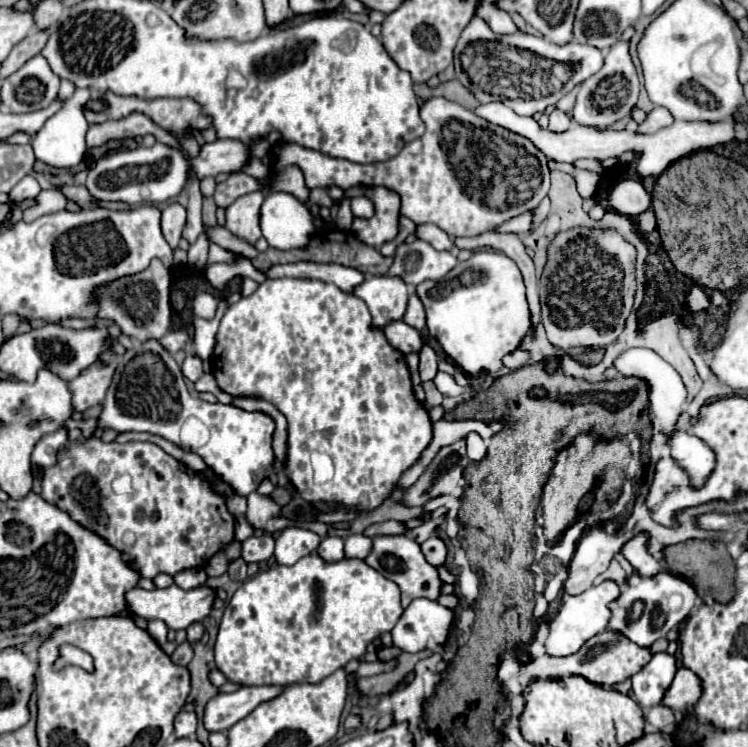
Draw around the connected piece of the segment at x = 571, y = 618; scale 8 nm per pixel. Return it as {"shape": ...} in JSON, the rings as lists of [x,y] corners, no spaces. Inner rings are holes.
{"shape":[[[602,581],[600,585],[594,585],[590,589],[586,589],[580,595],[572,595],[566,597],[560,605],[558,615],[550,621],[550,637],[546,641],[546,649],[550,655],[554,657],[564,657],[564,655],[572,655],[576,653],[590,637],[602,633],[612,617],[608,603],[616,601],[620,597],[620,585],[616,581]]]}

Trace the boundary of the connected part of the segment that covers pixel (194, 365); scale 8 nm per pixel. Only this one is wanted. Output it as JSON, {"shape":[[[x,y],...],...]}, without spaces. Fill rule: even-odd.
{"shape":[[[186,357],[184,365],[182,365],[182,373],[190,379],[190,381],[198,381],[202,375],[204,375],[204,369],[202,369],[202,359],[198,357]]]}

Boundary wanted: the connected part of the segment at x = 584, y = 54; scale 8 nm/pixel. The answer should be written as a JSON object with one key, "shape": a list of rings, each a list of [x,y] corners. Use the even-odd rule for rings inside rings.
{"shape":[[[472,17],[454,49],[454,67],[458,81],[462,81],[480,103],[498,99],[518,115],[534,115],[556,105],[574,85],[596,73],[602,67],[602,53],[590,45],[556,45],[544,37],[520,31],[498,35],[486,21]]]}

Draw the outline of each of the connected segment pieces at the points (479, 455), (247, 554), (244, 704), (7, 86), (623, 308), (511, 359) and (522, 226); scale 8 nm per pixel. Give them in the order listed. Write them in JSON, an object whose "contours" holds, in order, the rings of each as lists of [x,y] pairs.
{"contours":[[[[470,433],[466,437],[466,443],[468,443],[468,459],[470,461],[476,461],[478,463],[478,461],[482,461],[486,457],[488,449],[486,449],[484,441],[476,433]]],[[[254,535],[242,543],[242,559],[246,563],[268,561],[274,553],[274,539],[270,535]]],[[[250,685],[234,693],[218,693],[206,705],[204,725],[208,731],[228,731],[230,725],[250,715],[262,701],[282,695],[284,689],[284,685]]],[[[34,55],[2,81],[2,105],[8,113],[32,113],[48,107],[58,95],[60,77],[42,55]]],[[[572,227],[568,231],[556,233],[548,247],[548,261],[540,277],[542,323],[548,341],[554,347],[566,351],[570,347],[584,345],[588,351],[596,351],[616,343],[618,335],[624,331],[628,315],[632,313],[634,297],[636,297],[636,247],[630,241],[626,241],[616,229]]],[[[516,349],[514,353],[510,353],[510,355],[506,355],[504,359],[504,365],[508,367],[508,369],[520,369],[520,367],[524,367],[528,361],[530,361],[530,351],[524,351],[524,349]]],[[[528,211],[528,213],[522,213],[522,215],[510,219],[510,221],[504,221],[494,231],[496,233],[516,233],[516,235],[524,235],[524,233],[530,233],[532,231],[532,225],[534,225],[534,211]]]]}

